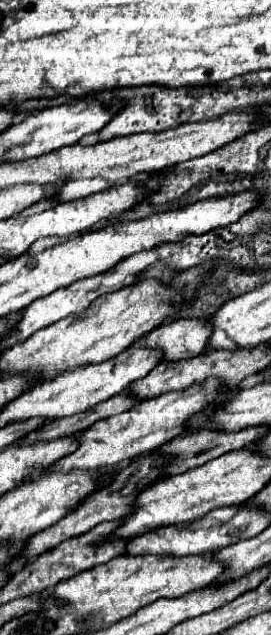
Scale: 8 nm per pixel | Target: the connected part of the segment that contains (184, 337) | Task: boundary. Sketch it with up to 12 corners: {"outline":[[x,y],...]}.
{"outline":[[204,318],[172,320],[144,336],[162,360],[204,352]]}

